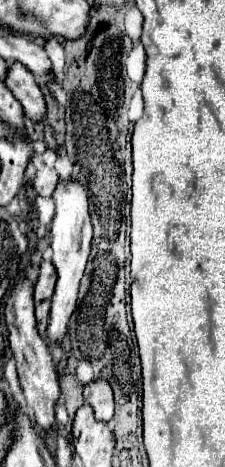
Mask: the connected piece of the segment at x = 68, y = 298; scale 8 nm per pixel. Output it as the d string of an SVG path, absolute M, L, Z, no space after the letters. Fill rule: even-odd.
M60 182L54 192L54 202L56 202L56 214L54 214L54 222L50 228L50 246L54 250L52 262L58 272L58 282L56 282L56 292L52 296L52 310L50 310L46 340L52 344L60 344L66 336L68 322L76 310L80 278L84 274L84 268L90 256L92 224L90 224L90 212L88 212L88 196L86 196L86 190L78 182Z

